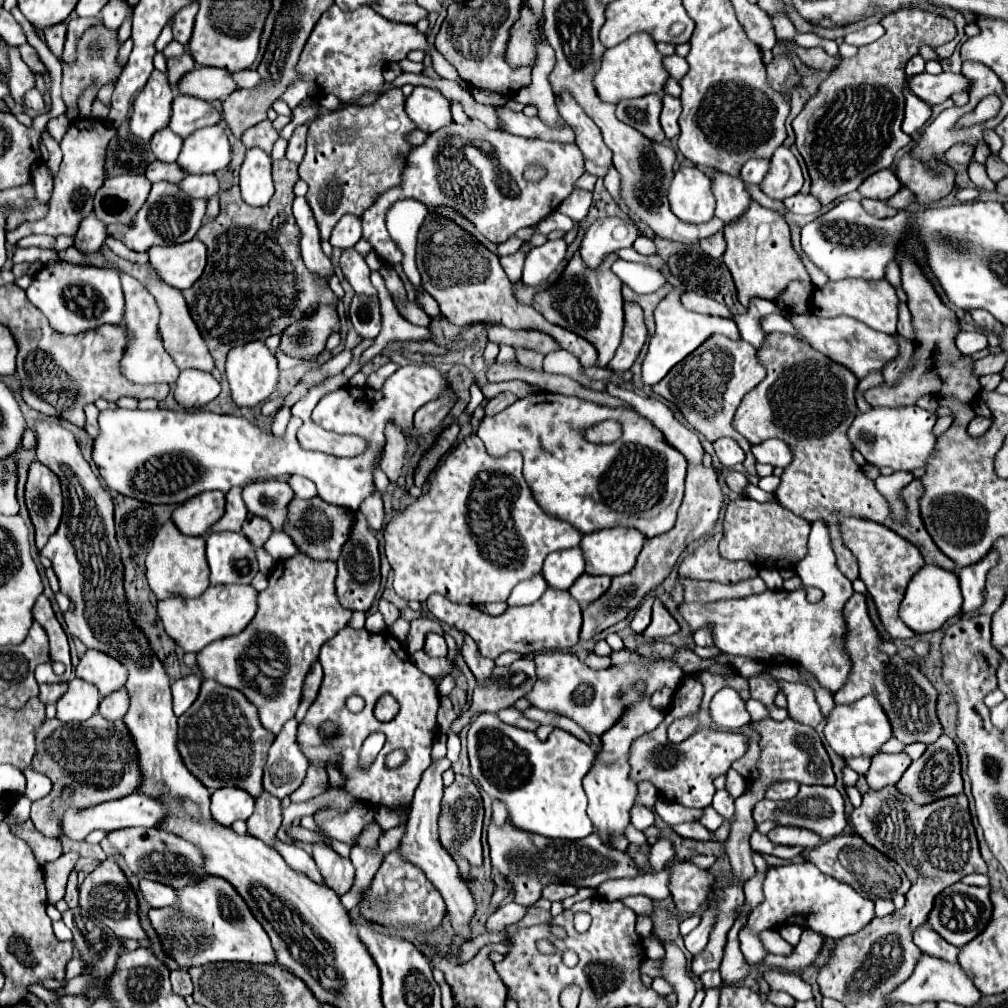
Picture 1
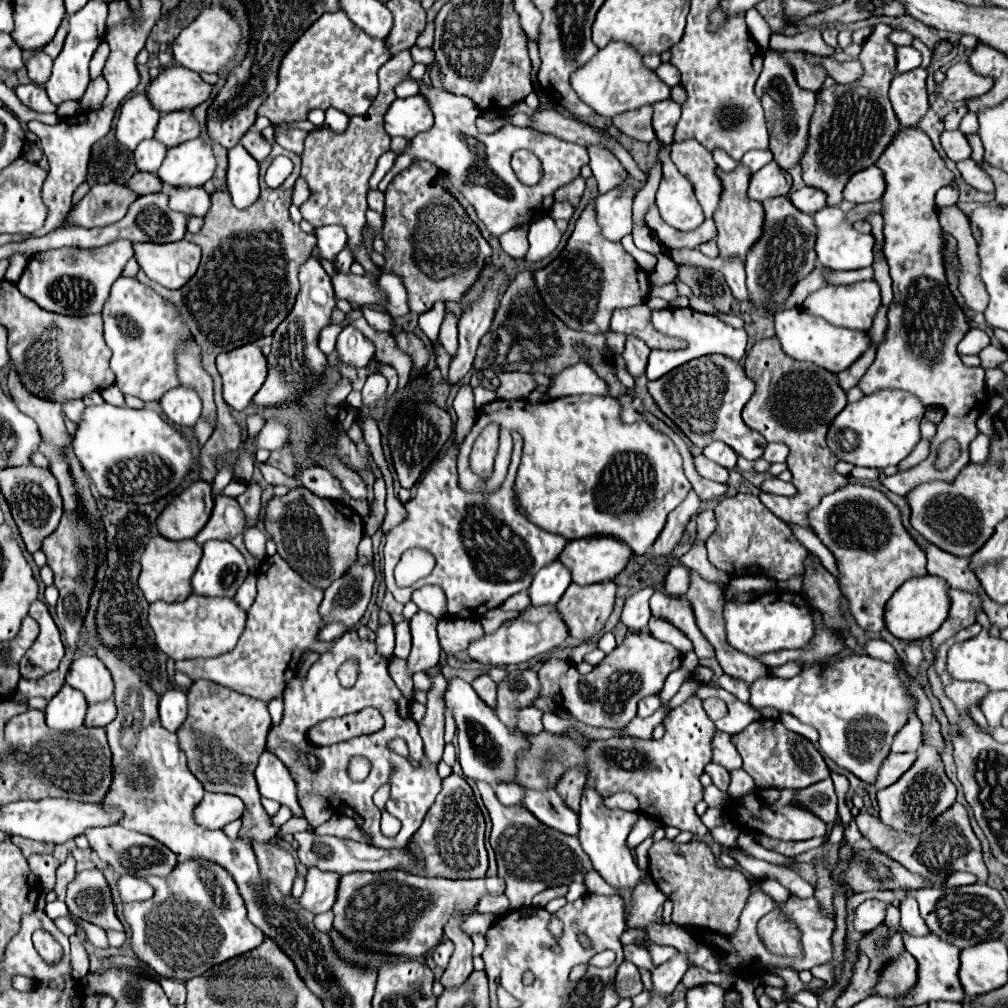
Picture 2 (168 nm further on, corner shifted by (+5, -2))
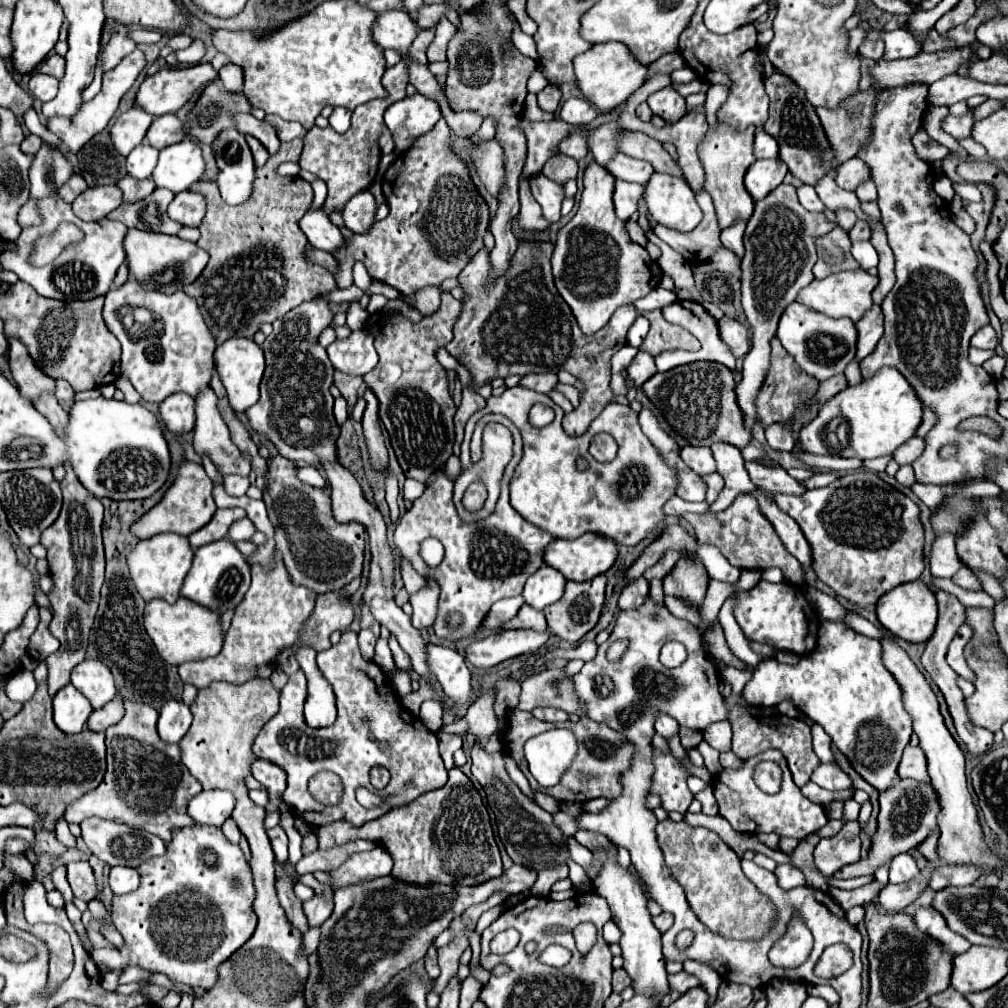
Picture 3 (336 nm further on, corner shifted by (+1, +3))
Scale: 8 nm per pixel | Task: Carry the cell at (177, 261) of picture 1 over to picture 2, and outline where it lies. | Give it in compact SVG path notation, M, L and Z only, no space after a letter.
M180 240L172 244L134 244L134 258L144 274L164 288L182 288L198 270L200 246Z

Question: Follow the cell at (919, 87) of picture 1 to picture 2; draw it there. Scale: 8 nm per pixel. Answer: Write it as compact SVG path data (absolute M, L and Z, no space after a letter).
M966 62L948 68L946 78L942 82L936 82L936 94L950 102L982 96L990 88L992 88L992 80L970 72L970 66Z

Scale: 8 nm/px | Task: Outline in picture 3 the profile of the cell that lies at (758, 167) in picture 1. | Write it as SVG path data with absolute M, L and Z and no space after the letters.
M758 129L756 141L754 141L754 155L756 155L756 159L778 157L778 143L776 143L776 139L772 135L768 135L766 131Z

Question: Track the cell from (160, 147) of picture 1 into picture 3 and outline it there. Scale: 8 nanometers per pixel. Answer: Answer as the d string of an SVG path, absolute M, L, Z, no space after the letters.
M140 143L132 153L126 157L126 171L134 179L146 179L152 175L152 169L158 161L158 149L150 147L148 143Z

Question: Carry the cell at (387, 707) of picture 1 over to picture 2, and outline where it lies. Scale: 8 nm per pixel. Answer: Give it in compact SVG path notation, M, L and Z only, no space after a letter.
M366 708L358 714L318 722L308 730L308 738L316 746L330 746L334 742L342 742L360 734L378 732L382 726L384 726L382 714L376 708Z

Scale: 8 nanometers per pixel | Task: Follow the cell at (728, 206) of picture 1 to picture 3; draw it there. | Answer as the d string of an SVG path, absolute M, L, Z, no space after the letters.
M686 113L680 121L676 121L672 127L658 129L654 139L660 143L674 143L678 149L678 165L684 171L690 187L694 191L702 189L704 185L704 169L698 159L696 147L702 141L704 133L708 131L708 121L704 113Z

